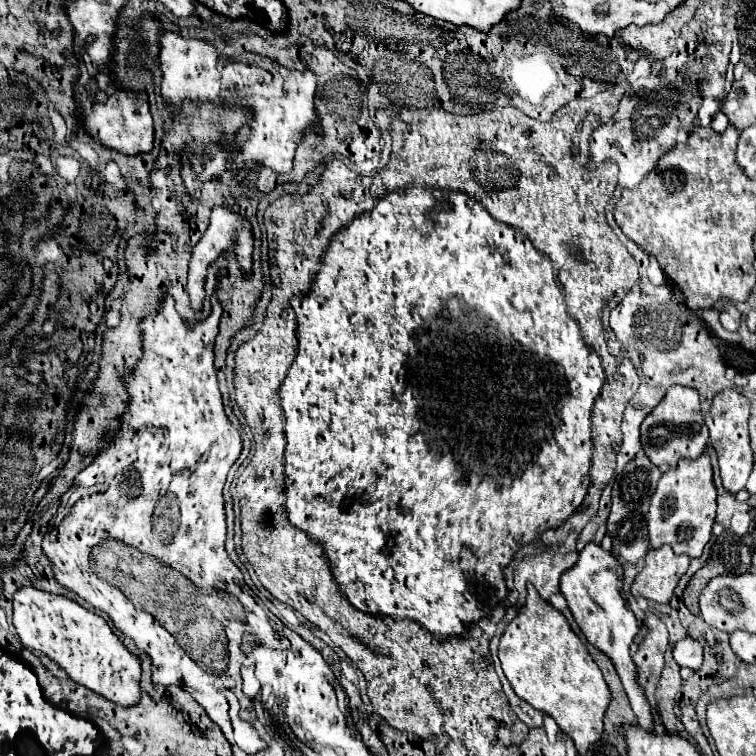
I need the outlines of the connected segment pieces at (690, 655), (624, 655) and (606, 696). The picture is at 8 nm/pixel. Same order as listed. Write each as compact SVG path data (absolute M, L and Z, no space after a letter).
M683 638L673 646L673 658L679 666L687 666L693 670L699 670L703 664L703 648L693 638Z
M587 544L579 554L577 564L561 576L561 594L565 596L567 606L575 618L577 626L581 628L581 632L585 634L589 644L593 644L595 648L601 648L601 652L605 652L609 656L609 660L613 660L613 666L617 668L621 684L629 696L631 708L639 720L639 726L643 730L653 732L655 730L653 712L651 712L647 696L637 680L637 666L633 664L633 658L629 654L629 646L633 644L635 636L639 634L639 622L637 622L633 610L627 608L627 602L621 596L621 588L623 588L621 564L611 552L603 550L599 544Z
M527 586L527 602L505 628L499 642L499 660L511 688L533 708L551 716L559 728L575 742L579 754L585 754L603 734L603 718L609 708L611 692L601 670L589 656L585 644L571 630L569 622L549 602L541 600L537 590Z

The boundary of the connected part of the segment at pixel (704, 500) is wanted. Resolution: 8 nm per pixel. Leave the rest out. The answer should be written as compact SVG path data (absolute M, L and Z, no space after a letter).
M699 456L697 460L679 460L677 468L669 468L659 484L655 498L651 498L651 508L647 514L649 542L651 548L669 544L675 554L687 554L689 558L699 558L705 544L711 538L711 528L715 524L717 510L717 490L713 484L713 470L709 456Z

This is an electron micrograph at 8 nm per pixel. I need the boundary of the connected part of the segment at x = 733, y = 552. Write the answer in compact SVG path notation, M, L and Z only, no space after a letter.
M725 530L717 542L711 548L711 556L705 562L705 566L701 570L695 572L695 576L691 578L691 582L687 584L685 592L683 592L683 602L685 606L693 612L693 614L701 614L699 612L699 604L697 604L697 596L701 594L701 590L707 586L707 582L715 576L739 576L749 572L751 568L751 550L749 546L745 546L745 542L741 542L741 538L737 538L735 534L731 534L729 530Z

